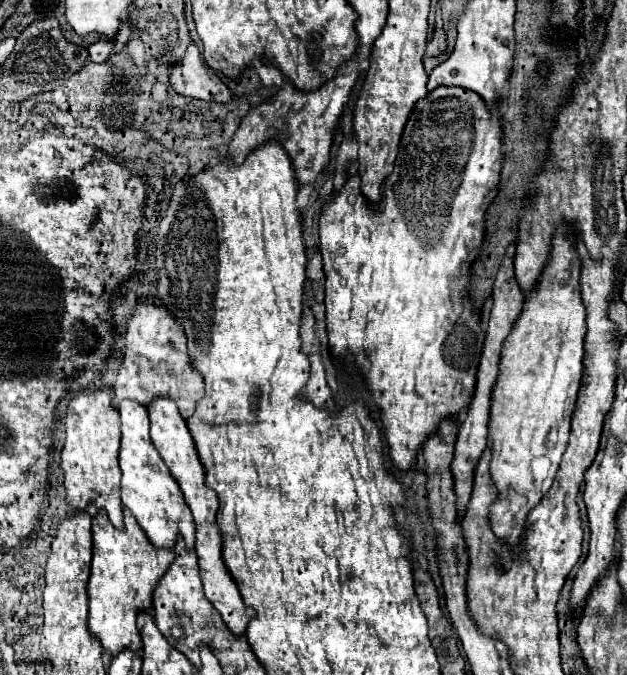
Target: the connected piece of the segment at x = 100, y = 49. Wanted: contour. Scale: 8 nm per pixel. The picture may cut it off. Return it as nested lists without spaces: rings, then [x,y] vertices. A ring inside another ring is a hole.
[[[99,40],[99,42],[91,44],[91,46],[87,48],[89,60],[91,60],[91,62],[105,62],[107,56],[109,56],[109,52],[111,52],[111,48],[113,48],[113,42],[107,42],[107,40]]]

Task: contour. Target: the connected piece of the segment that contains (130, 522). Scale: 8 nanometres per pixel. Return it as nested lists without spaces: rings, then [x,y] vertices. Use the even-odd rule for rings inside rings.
[[[125,508],[125,530],[117,530],[107,514],[93,518],[93,564],[89,578],[89,618],[87,628],[99,638],[103,650],[113,658],[129,648],[141,652],[141,634],[137,630],[137,614],[149,612],[153,606],[153,590],[173,562],[175,552],[157,550],[143,534],[133,514]]]

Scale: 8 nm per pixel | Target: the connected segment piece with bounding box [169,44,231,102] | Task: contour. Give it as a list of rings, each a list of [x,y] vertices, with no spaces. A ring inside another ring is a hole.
[[[191,44],[183,56],[183,60],[169,68],[171,72],[171,86],[177,94],[205,100],[205,102],[229,102],[231,92],[219,80],[217,72],[213,72],[195,44]]]

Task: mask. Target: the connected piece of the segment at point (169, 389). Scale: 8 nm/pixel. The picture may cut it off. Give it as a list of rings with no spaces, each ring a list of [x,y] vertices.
[[[139,304],[129,318],[127,336],[125,336],[125,356],[117,374],[115,384],[115,406],[121,400],[135,400],[141,406],[149,406],[149,402],[157,396],[171,398],[181,416],[189,418],[195,412],[197,402],[203,398],[203,378],[199,370],[193,368],[193,360],[187,352],[185,332],[181,332],[181,324],[167,308]]]

